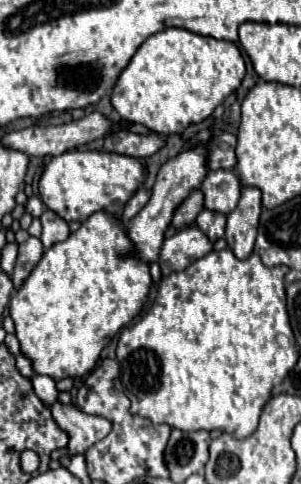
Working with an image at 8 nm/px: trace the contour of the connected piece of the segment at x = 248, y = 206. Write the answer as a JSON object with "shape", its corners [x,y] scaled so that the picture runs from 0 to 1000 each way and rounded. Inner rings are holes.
{"shape":[[[811,384],[784,434],[757,442],[751,488],[744,488],[757,512],[797,537],[824,533],[844,517],[864,438],[870,438],[870,397],[857,388]]]}

